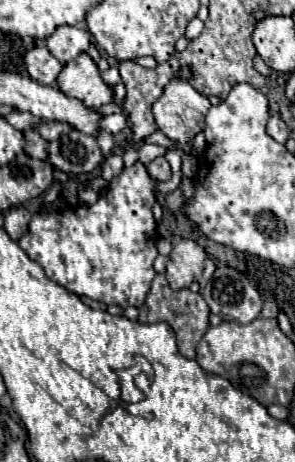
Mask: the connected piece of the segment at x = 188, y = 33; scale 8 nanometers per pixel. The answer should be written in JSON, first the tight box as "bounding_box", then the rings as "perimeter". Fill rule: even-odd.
{"bounding_box":[185,17,203,39],"perimeter":[[[195,17],[195,19],[191,19],[189,23],[187,23],[187,29],[185,29],[185,39],[195,39],[195,37],[199,37],[201,35],[201,31],[203,31],[203,21],[199,19],[199,17]]]}

